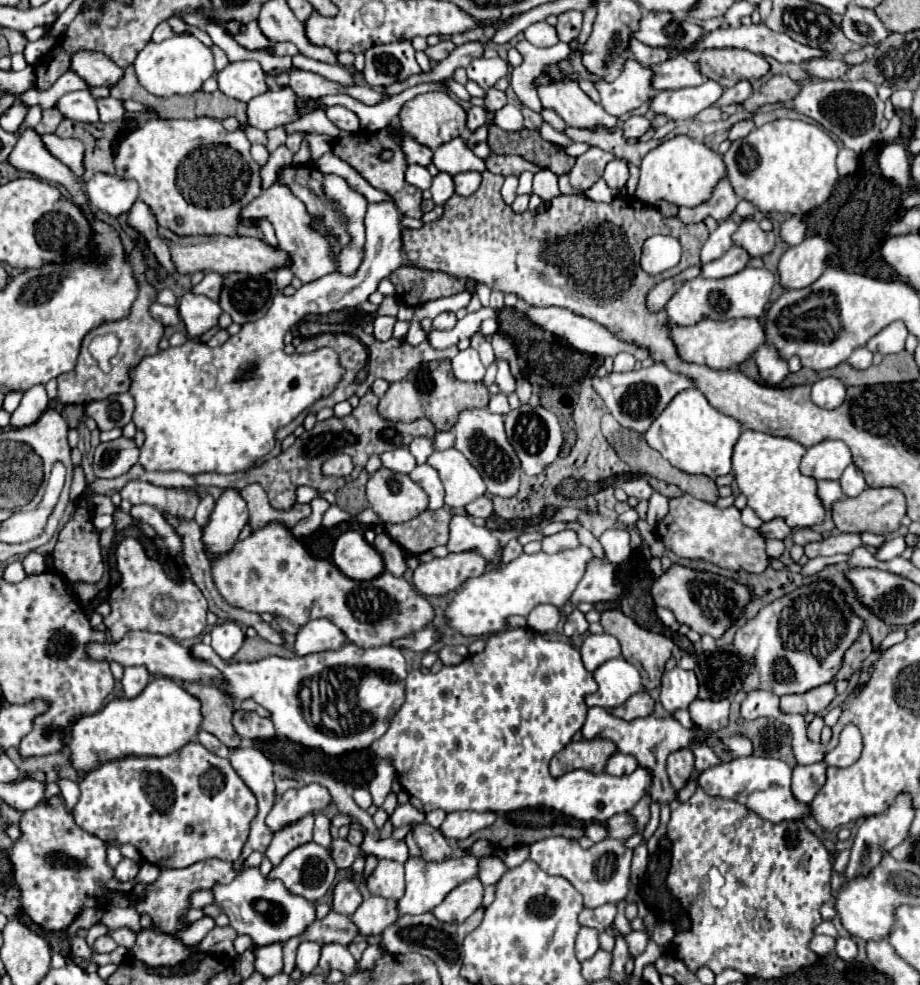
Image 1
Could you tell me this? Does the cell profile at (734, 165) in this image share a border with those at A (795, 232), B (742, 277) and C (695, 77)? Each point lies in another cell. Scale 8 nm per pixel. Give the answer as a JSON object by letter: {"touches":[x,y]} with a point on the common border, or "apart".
{"A":{"touches":[795,214]},"B":"apart","C":"apart"}

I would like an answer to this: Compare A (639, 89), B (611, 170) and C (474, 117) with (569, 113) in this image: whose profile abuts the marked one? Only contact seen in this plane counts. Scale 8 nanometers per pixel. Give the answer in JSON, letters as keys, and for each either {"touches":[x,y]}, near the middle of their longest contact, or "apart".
{"A":{"touches":[566,71]},"B":"apart","C":"apart"}

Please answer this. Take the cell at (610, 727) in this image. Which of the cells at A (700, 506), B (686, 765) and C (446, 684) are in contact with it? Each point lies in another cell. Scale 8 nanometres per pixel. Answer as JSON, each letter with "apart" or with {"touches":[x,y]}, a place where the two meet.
{"A":"apart","B":{"touches":[666,767]},"C":{"touches":[651,776]}}

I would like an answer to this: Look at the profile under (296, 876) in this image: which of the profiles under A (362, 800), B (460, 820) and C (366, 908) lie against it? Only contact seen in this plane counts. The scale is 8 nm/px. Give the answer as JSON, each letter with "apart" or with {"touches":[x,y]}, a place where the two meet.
{"A":"apart","B":"apart","C":"apart"}

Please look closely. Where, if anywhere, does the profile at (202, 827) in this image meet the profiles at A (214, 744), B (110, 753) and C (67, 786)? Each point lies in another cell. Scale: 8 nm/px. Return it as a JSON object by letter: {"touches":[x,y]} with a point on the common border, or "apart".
{"A":{"touches":[209,750]},"B":{"touches":[140,755]},"C":{"touches":[79,794]}}

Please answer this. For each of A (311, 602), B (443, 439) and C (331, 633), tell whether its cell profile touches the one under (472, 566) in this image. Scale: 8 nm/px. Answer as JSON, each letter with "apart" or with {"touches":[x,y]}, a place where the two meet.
{"A":{"touches":[417,590]},"B":"apart","C":"apart"}

